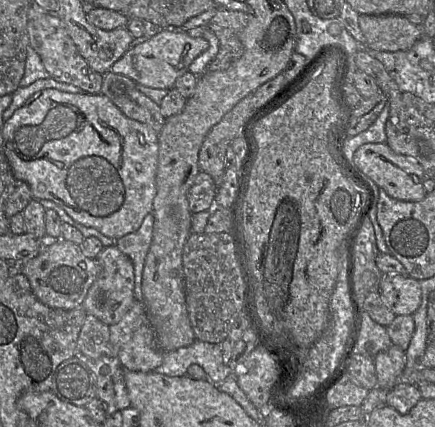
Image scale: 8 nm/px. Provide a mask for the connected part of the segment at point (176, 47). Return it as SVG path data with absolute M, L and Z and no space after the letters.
M161 29L147 41L132 46L111 67L111 72L121 74L132 81L154 89L173 89L175 81L189 72L190 64L209 47L203 37L191 37L182 29Z

